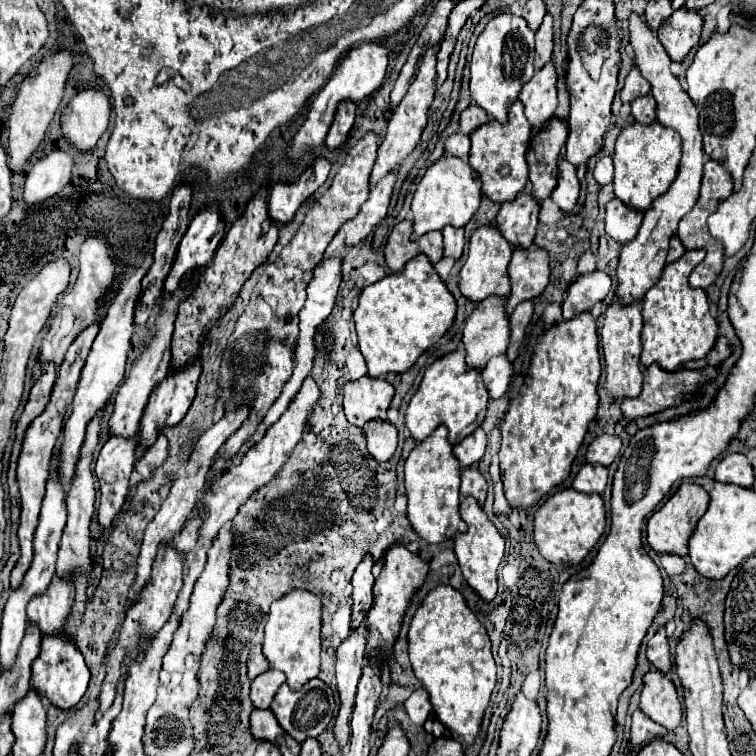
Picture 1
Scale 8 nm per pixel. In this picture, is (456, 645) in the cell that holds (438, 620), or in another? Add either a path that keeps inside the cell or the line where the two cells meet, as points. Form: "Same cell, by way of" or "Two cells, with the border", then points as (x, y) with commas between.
Same cell, by way of (445, 635)

